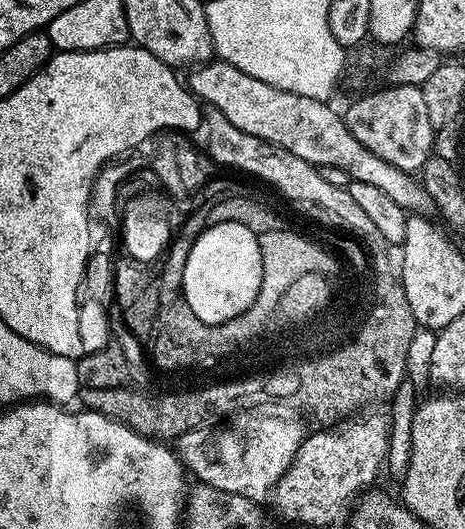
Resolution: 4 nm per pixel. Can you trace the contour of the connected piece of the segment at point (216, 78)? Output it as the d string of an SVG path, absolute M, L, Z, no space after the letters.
M209 60L189 69L186 85L205 107L222 112L234 128L242 128L250 136L258 136L263 142L281 146L286 152L306 160L314 168L338 168L346 172L353 182L374 184L386 192L390 200L396 201L409 212L424 212L429 209L428 194L424 183L415 173L394 168L365 149L346 128L343 117L331 110L328 102L319 102L294 92L262 84L254 76L246 76L228 62Z

